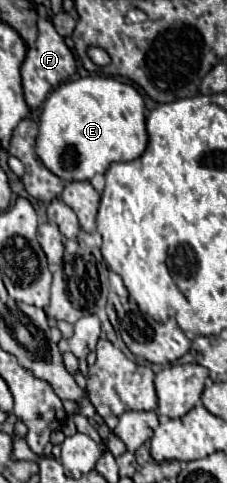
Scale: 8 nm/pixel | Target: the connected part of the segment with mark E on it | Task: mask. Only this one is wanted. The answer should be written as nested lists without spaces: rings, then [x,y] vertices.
[[[83,77],[61,83],[43,103],[37,155],[43,165],[65,181],[89,181],[115,161],[133,161],[147,147],[145,101],[129,83],[113,77]]]

